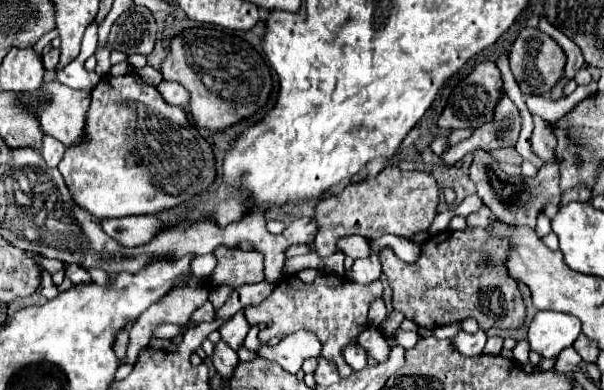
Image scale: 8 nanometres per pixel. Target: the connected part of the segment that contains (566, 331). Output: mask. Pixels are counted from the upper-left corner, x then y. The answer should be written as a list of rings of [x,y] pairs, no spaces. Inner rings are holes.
[[[539,311],[529,323],[527,341],[533,351],[543,357],[557,357],[565,347],[571,347],[581,333],[577,317],[557,311]]]

